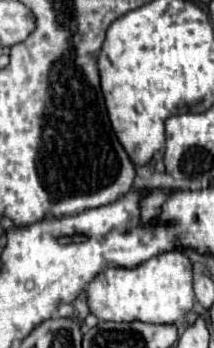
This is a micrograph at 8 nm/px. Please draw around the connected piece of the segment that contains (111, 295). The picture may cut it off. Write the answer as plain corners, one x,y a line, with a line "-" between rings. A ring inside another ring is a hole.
170,250
138,264
136,268
106,268
86,288
90,312
100,320
174,324
192,310
192,262
180,252

